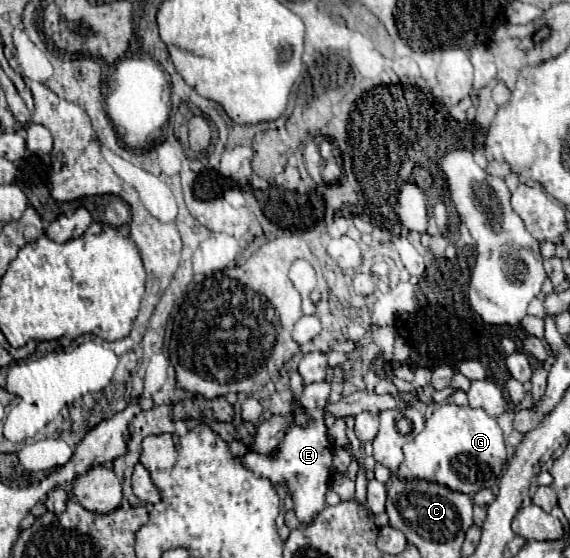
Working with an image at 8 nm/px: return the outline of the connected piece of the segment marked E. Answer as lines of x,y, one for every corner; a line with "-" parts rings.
318,382
318,384
308,384
304,386
304,392
300,396
300,404
302,410
306,414
308,424
300,426
300,424
290,424
284,432
284,438
280,440
274,456
268,454
244,454
238,456
238,460
248,466
248,470
252,470
256,476
268,478
272,482
274,488
278,486
286,486
288,494
294,500
294,512
300,524
308,526
308,522
314,522
316,514
320,514
320,510
326,508
326,494
332,486
332,474
334,474
334,466
332,466
332,444
328,442
328,430
324,424
324,416
320,414
320,410
324,410
326,406
326,398
330,394
330,384
328,382

